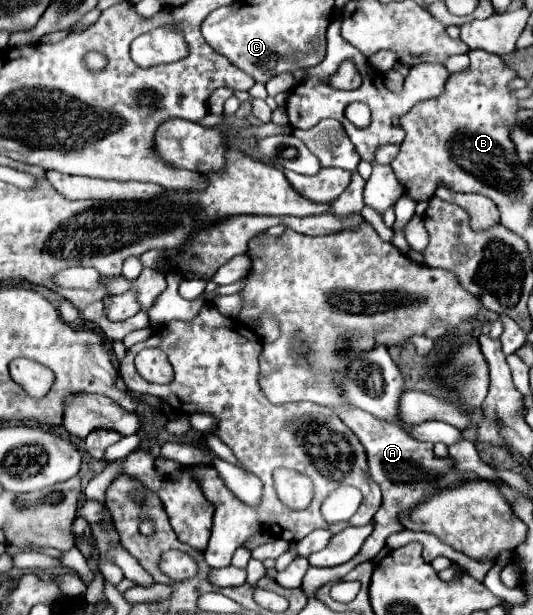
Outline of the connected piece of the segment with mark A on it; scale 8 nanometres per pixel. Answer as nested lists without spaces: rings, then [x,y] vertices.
[[[339,404],[339,406],[333,406],[331,408],[351,430],[353,434],[361,440],[361,444],[365,446],[365,452],[367,452],[367,460],[369,460],[369,472],[371,472],[371,478],[381,486],[381,492],[383,492],[383,504],[379,508],[379,512],[375,514],[375,530],[371,532],[371,536],[365,540],[361,552],[337,566],[337,568],[309,568],[305,578],[303,578],[303,584],[301,584],[301,590],[307,594],[307,598],[315,598],[315,592],[327,584],[327,582],[335,582],[335,580],[341,580],[349,570],[353,570],[357,564],[361,562],[367,562],[367,560],[373,560],[375,554],[385,546],[385,538],[393,532],[399,532],[403,526],[399,524],[399,514],[405,514],[409,512],[413,506],[417,506],[421,500],[425,500],[427,496],[431,496],[433,492],[441,490],[441,488],[447,488],[447,486],[453,486],[453,484],[459,484],[461,480],[475,480],[477,476],[475,474],[455,474],[449,466],[449,460],[439,460],[433,456],[433,444],[429,442],[417,442],[413,440],[399,424],[393,424],[393,422],[387,422],[387,420],[379,420],[375,416],[371,416],[369,412],[361,412],[357,408],[351,408],[347,404]]]

